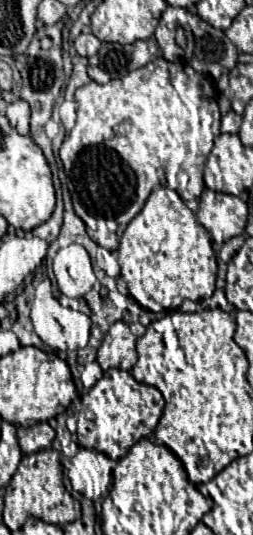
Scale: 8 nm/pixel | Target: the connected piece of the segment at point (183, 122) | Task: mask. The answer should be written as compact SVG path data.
M157 56L155 60L157 62L151 62L149 66L129 72L125 78L117 78L107 84L89 82L77 88L77 124L67 134L59 152L69 178L67 188L73 198L75 214L85 222L89 236L111 252L117 250L123 230L141 212L151 190L157 188L157 184L167 186L165 170L179 170L175 192L185 202L201 196L205 190L205 160L221 128L221 114L213 80L205 74L199 74L185 62L167 62L163 56Z

